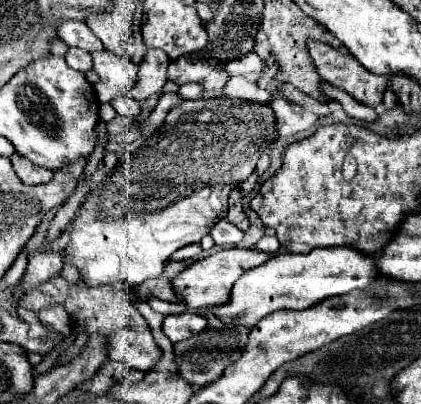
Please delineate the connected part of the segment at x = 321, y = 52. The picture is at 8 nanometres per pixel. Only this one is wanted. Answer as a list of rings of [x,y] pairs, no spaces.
[[[307,40],[307,48],[309,48],[309,54],[311,58],[315,60],[315,66],[317,66],[317,72],[319,76],[337,86],[337,88],[343,88],[345,92],[349,92],[355,100],[359,100],[361,104],[365,106],[371,106],[371,108],[379,108],[383,104],[383,92],[387,88],[387,82],[389,82],[389,76],[377,76],[377,74],[371,74],[369,70],[365,70],[357,58],[353,56],[343,56],[341,50],[337,46],[329,46],[329,44],[323,44],[319,40]]]

